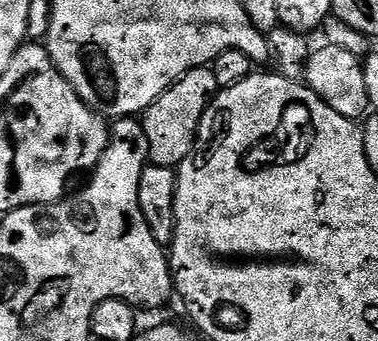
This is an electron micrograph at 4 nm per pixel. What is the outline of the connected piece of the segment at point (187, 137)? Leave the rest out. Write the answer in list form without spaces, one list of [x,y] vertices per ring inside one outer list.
[[[210,67],[192,69],[182,79],[178,79],[146,112],[142,115],[142,124],[146,139],[150,143],[148,160],[153,165],[167,169],[176,169],[190,155],[196,146],[196,132],[200,130],[200,121],[212,104],[213,97],[221,90],[218,79]]]

